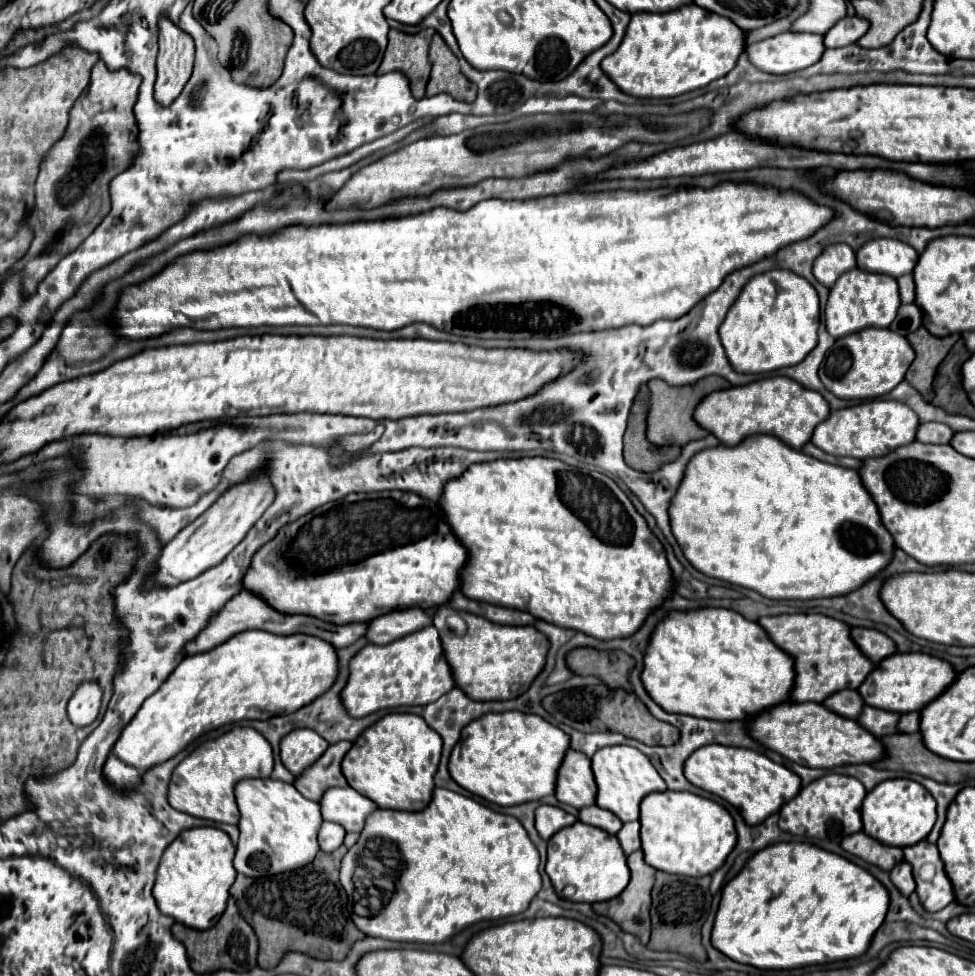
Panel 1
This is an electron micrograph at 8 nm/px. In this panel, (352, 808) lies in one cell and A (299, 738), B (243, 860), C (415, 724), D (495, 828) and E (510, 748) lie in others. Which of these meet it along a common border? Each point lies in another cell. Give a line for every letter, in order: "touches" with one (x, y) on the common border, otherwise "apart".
A: apart
B: touches (320, 811)
C: touches (364, 795)
D: touches (366, 819)
E: apart

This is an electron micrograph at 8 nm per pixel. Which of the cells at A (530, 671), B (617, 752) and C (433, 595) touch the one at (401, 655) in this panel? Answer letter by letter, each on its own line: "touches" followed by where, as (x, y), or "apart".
A: touches (445, 654)
B: apart
C: apart

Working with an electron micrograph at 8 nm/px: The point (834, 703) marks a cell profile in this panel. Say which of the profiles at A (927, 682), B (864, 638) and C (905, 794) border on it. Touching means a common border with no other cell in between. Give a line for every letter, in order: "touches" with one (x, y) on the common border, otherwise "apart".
A: touches (862, 697)
B: apart
C: apart

